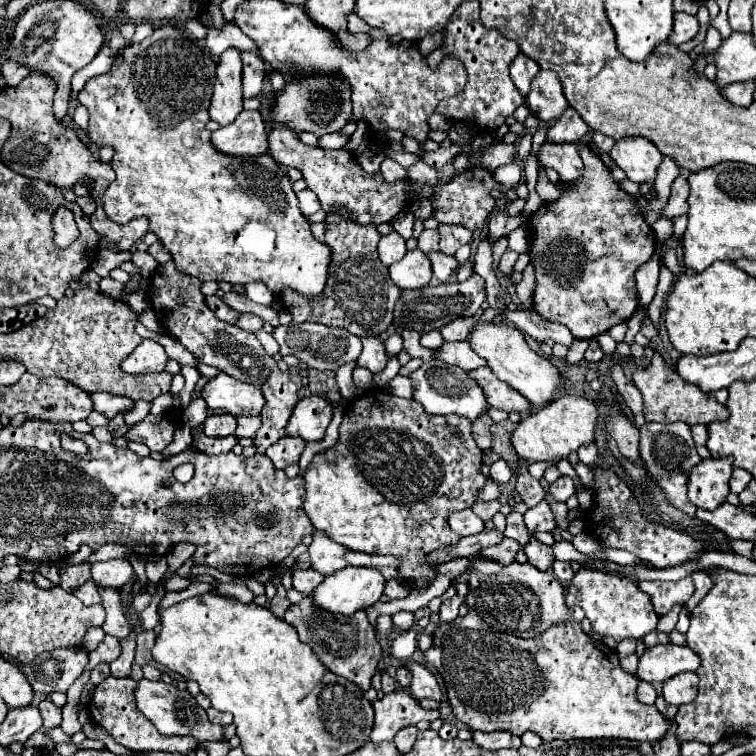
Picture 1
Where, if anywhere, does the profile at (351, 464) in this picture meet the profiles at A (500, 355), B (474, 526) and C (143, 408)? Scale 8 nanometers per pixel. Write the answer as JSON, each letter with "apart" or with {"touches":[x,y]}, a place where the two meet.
{"A":"apart","B":{"touches":[448,523]},"C":"apart"}

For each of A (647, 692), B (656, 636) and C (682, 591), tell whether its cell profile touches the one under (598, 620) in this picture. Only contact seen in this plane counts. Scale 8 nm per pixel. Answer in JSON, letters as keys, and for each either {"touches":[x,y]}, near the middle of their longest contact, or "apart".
{"A":"apart","B":{"touches":[648,633]},"C":{"touches":[650,599]}}

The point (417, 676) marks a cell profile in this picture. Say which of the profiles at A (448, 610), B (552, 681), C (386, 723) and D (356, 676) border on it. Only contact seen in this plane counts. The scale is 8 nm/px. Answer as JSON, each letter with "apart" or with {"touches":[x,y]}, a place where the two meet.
{"A":"apart","B":{"touches":[434,671]},"C":{"touches":[412,695]},"D":"apart"}

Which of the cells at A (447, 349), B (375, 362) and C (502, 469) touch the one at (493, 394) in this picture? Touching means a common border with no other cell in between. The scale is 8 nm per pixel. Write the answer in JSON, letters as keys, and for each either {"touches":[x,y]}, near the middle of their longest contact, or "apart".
{"A":{"touches":[476,368]},"B":"apart","C":"apart"}

